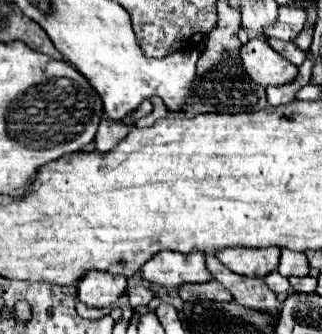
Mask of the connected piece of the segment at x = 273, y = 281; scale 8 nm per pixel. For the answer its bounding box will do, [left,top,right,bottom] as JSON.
[263,270,291,294]

